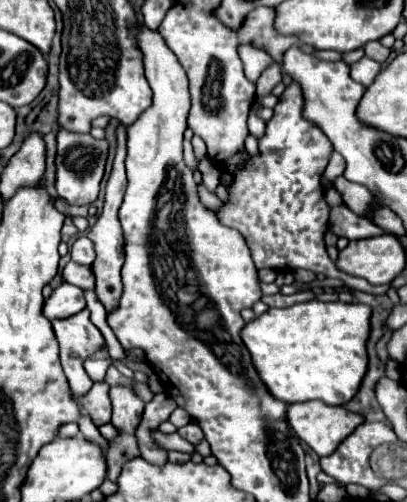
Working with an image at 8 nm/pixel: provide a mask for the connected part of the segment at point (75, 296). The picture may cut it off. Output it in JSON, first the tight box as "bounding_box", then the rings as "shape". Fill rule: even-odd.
{"bounding_box":[44,283,86,321],"shape":[[[62,283],[58,289],[54,289],[50,299],[46,301],[44,313],[50,321],[52,319],[66,319],[66,317],[76,315],[84,307],[86,307],[84,291],[80,287],[70,285],[70,283]]]}

